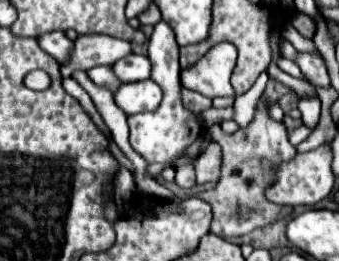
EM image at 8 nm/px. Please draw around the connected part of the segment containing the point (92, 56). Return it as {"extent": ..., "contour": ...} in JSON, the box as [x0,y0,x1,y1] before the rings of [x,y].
{"extent":[61,35,133,77],"contour":[[[79,35],[71,61],[61,65],[61,75],[69,77],[75,69],[91,69],[97,65],[113,65],[121,57],[133,53],[131,41],[115,39],[111,35]]]}

